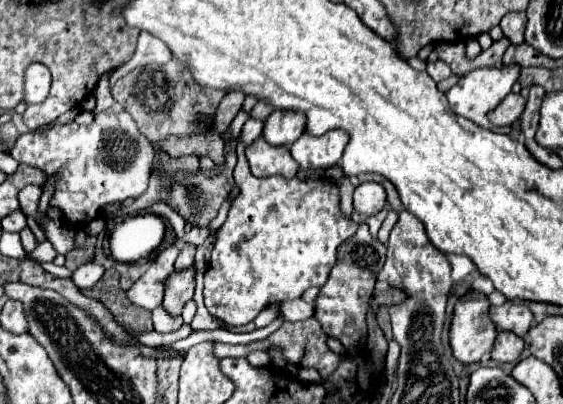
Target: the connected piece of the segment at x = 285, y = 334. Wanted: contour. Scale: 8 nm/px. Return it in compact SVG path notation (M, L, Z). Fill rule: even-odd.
M315 318L301 320L301 322L297 322L297 324L283 324L279 330L275 330L273 334L269 334L269 336L267 336L265 340L261 340L261 342L251 342L251 344L247 344L247 346L233 346L233 344L219 344L219 342L217 342L215 348L217 348L217 354L219 354L221 358L225 358L225 356L247 356L247 354L253 352L253 350L281 348L285 362L295 364L295 366L299 366L299 368L315 368L315 370L321 374L321 378L331 376L331 374L337 370L339 360L341 360L337 354L333 354L333 352L329 350L329 346L327 346L327 334L323 332L321 324L319 324Z

